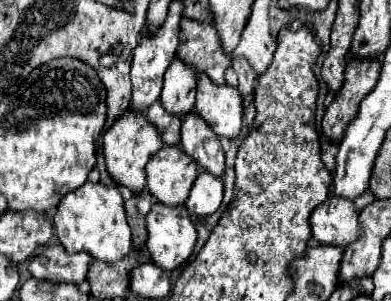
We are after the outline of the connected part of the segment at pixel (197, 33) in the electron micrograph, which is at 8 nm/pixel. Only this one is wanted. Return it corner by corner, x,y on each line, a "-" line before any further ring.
188,18
180,20
180,44
176,56
196,70
196,74
206,74
216,86
224,84
224,70
230,66
232,58
222,54
222,46
212,24
192,22

